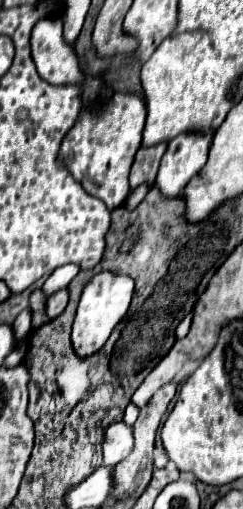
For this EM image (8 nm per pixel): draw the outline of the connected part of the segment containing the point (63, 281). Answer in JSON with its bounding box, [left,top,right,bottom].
[43,264,81,296]

